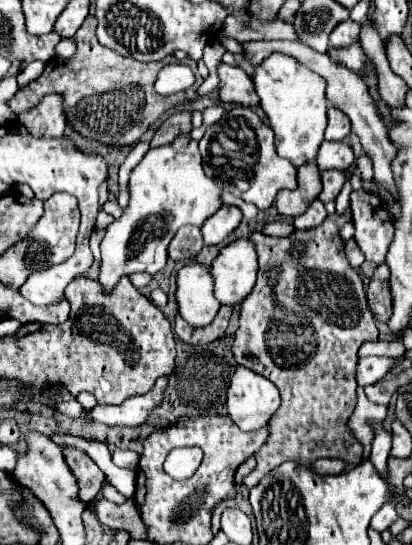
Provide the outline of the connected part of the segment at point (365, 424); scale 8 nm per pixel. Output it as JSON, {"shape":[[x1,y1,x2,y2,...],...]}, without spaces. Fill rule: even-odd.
{"shape":[[358,387,358,405,350,417,350,429,356,433,356,439,364,445,364,459,370,455,370,445,374,439,372,423,382,423,386,419,388,405,376,405,368,401,364,389]]}

